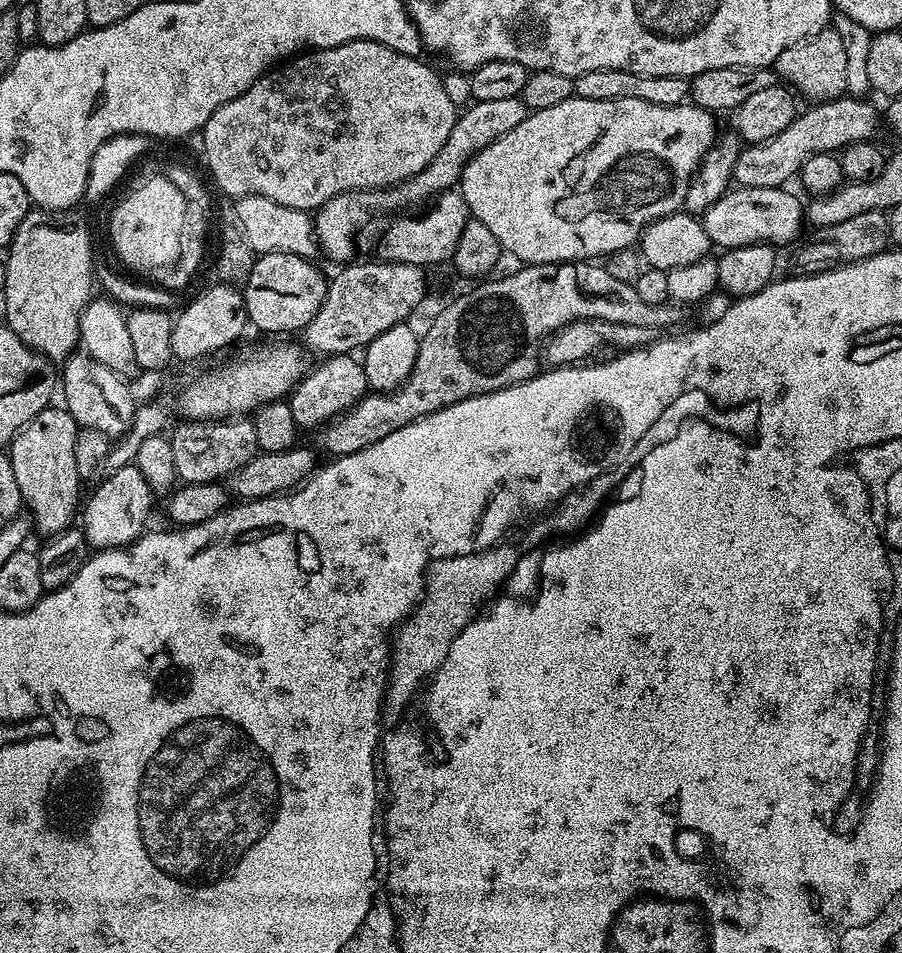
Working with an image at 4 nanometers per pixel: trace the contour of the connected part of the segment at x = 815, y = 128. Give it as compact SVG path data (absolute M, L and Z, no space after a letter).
M845 94L840 97L839 100L826 100L823 102L813 103L812 108L808 108L801 111L795 118L790 122L790 126L786 126L786 130L782 130L782 134L774 134L774 138L770 138L766 142L762 142L761 144L748 144L747 146L741 147L740 153L738 154L738 162L734 162L734 174L732 175L733 181L739 187L742 188L779 188L781 186L787 185L789 182L788 179L795 177L797 173L799 173L800 167L802 166L802 162L806 162L806 158L810 158L814 154L818 154L819 152L831 152L833 154L839 153L846 146L853 144L854 142L862 142L863 140L872 140L875 137L875 132L880 128L880 118L882 122L882 116L876 113L876 108L874 105L868 101L868 98L857 98L851 94Z

